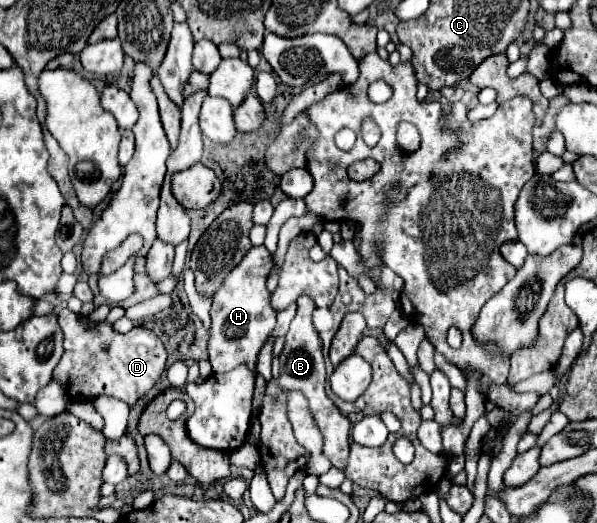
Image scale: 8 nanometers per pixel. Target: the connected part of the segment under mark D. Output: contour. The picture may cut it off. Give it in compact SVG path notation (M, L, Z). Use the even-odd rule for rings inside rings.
M67 308L57 314L57 319L64 331L64 357L56 365L52 379L66 387L70 399L92 401L98 395L108 395L134 407L160 379L166 365L166 349L154 331L135 326L135 331L118 333L108 321L92 323Z

